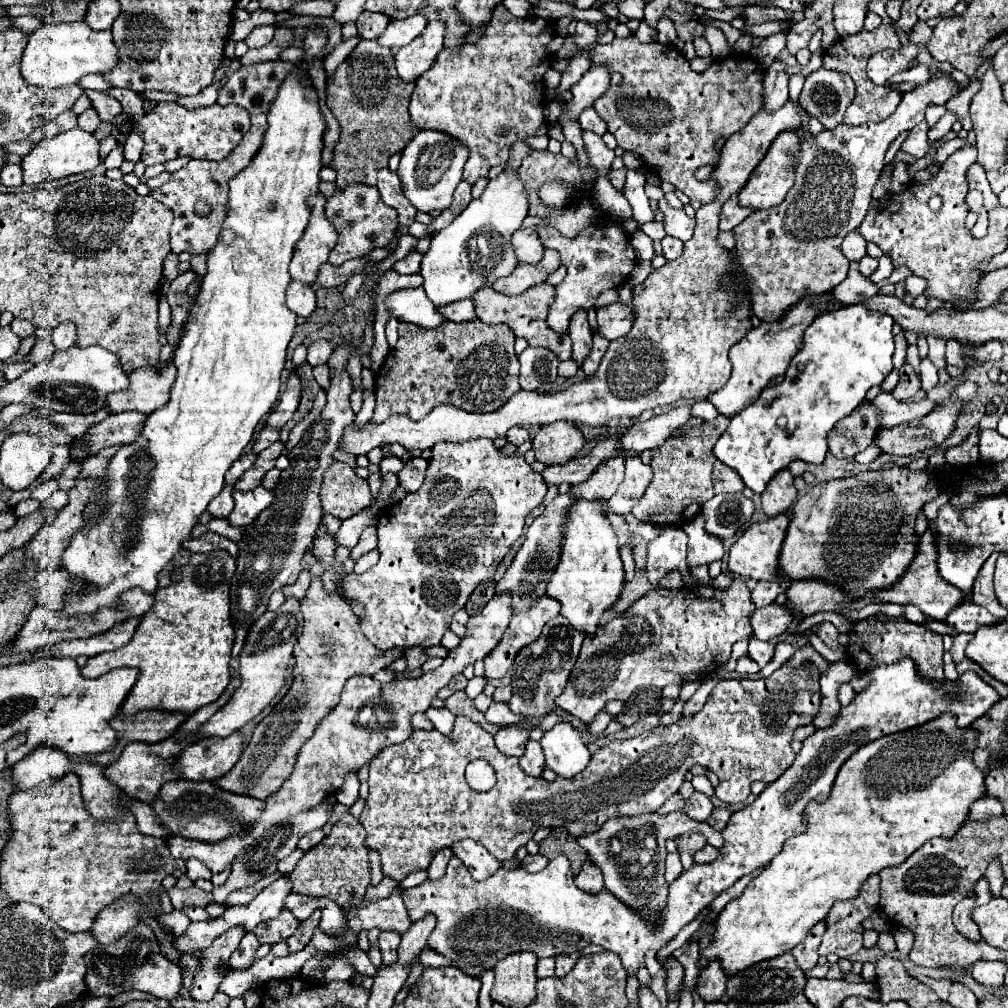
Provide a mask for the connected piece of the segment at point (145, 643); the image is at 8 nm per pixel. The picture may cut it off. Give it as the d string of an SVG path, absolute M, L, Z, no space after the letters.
M214 549L208 553L190 553L190 561L172 571L172 583L154 593L156 601L152 609L142 617L128 645L94 655L82 667L84 677L100 677L114 667L136 667L140 669L138 681L130 691L128 699L120 707L120 717L132 717L140 711L166 711L192 715L204 705L214 703L220 693L230 683L230 651L234 643L234 629L230 621L230 579L236 571L236 561L224 549Z

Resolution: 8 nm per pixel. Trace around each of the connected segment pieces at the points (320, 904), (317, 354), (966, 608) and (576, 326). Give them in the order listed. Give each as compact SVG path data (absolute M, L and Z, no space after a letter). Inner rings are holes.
M308 897L306 903L316 903L316 907L322 911L322 919L320 919L320 931L328 933L328 935L336 935L336 931L344 931L344 909L338 907L336 903L332 903L330 899L324 897Z
M316 341L316 343L312 343L312 345L308 347L308 357L306 357L306 361L308 361L312 367L316 367L316 365L328 363L330 355L332 355L332 345L330 345L328 341Z
M972 601L960 603L960 607L956 607L956 611L952 611L952 615L948 615L946 619L946 625L958 633L976 633L980 625L992 623L998 623L998 619L984 607L974 605Z
M576 311L576 315L572 315L568 335L572 339L572 359L582 363L582 359L588 355L592 345L592 329L588 325L586 311Z

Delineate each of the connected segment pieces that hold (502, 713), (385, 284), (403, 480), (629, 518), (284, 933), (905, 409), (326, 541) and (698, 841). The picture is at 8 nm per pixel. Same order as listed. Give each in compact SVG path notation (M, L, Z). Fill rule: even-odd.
M492 703L486 711L486 719L496 725L512 725L520 721L520 715L512 713L508 703Z
M390 269L390 271L386 271L386 273L382 275L382 279L380 279L378 287L376 287L376 295L378 295L378 297L386 297L386 295L398 291L398 289L417 288L422 287L422 285L423 278L421 274L400 275L400 273L396 273L394 269Z
M414 457L410 461L404 463L402 471L398 473L398 481L400 481L400 487L406 491L406 493L412 493L412 491L418 491L422 481L424 481L424 469L428 467L428 461L422 459L422 457Z
M631 513L624 516L624 519L629 524L632 533L634 535L641 535L645 541L651 541L657 538L665 529L665 527L662 526L639 523Z
M282 909L282 913L276 917L276 919L268 919L268 923L260 923L260 927L254 929L260 945L268 943L268 945L274 945L274 943L280 943L280 941L286 941L298 927L298 919L294 917L294 913L290 909Z
M880 393L878 397L874 397L872 401L872 407L880 407L880 425L882 427L894 427L894 425L902 425L902 423L908 423L908 421L914 421L914 419L920 419L924 417L926 413L930 413L930 409L936 405L934 401L930 399L920 399L920 401L896 401L892 397L892 393Z
M320 523L318 531L316 531L316 539L314 539L314 545L312 545L312 551L316 557L324 559L326 563L326 569L330 569L332 561L334 561L334 549L336 549L336 541L334 541L334 535L328 533L328 529L324 527L324 523Z
M688 833L688 835L676 837L674 841L676 841L676 847L678 847L684 869L694 865L694 853L698 853L706 845L706 837L700 835L700 833Z

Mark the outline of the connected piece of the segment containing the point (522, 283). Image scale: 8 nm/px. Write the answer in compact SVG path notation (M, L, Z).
M546 249L540 263L536 263L536 265L520 263L512 275L508 275L504 279L496 279L496 283L492 287L504 295L518 295L518 293L526 291L528 287L546 281L546 277L552 271L556 271L558 267L560 267L558 251Z

